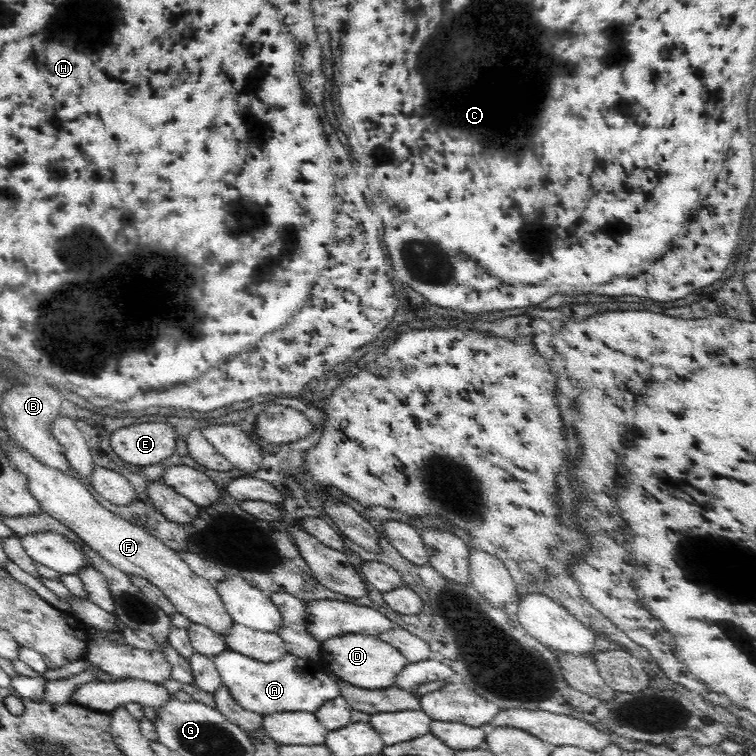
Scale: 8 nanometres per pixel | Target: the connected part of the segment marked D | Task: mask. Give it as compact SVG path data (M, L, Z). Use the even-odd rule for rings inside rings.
M343 634L321 642L320 660L328 663L329 669L337 674L342 681L366 690L385 689L388 686L395 685L398 674L408 663L397 648L394 648L391 644L384 642L379 637L361 634Z

